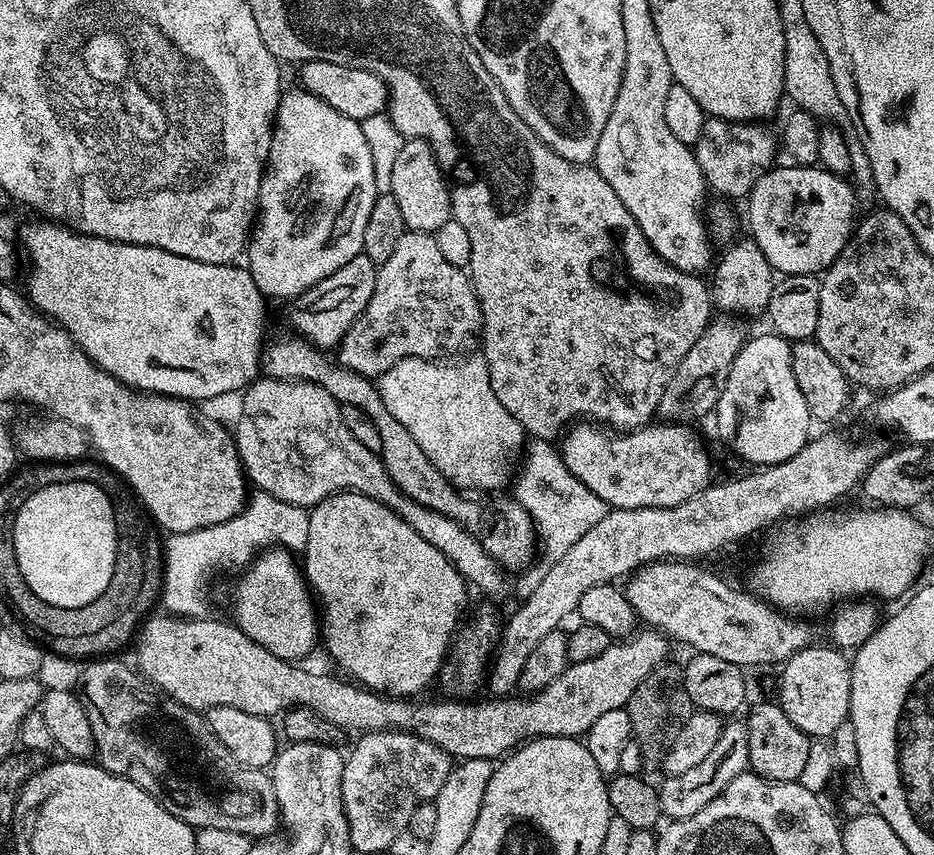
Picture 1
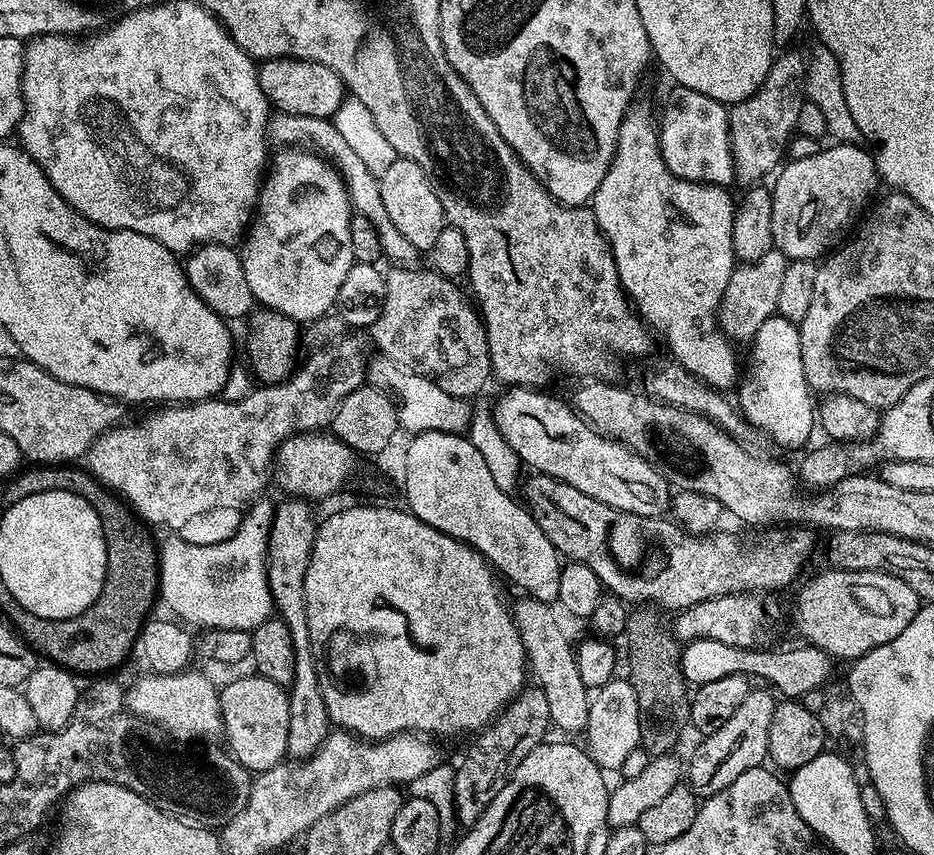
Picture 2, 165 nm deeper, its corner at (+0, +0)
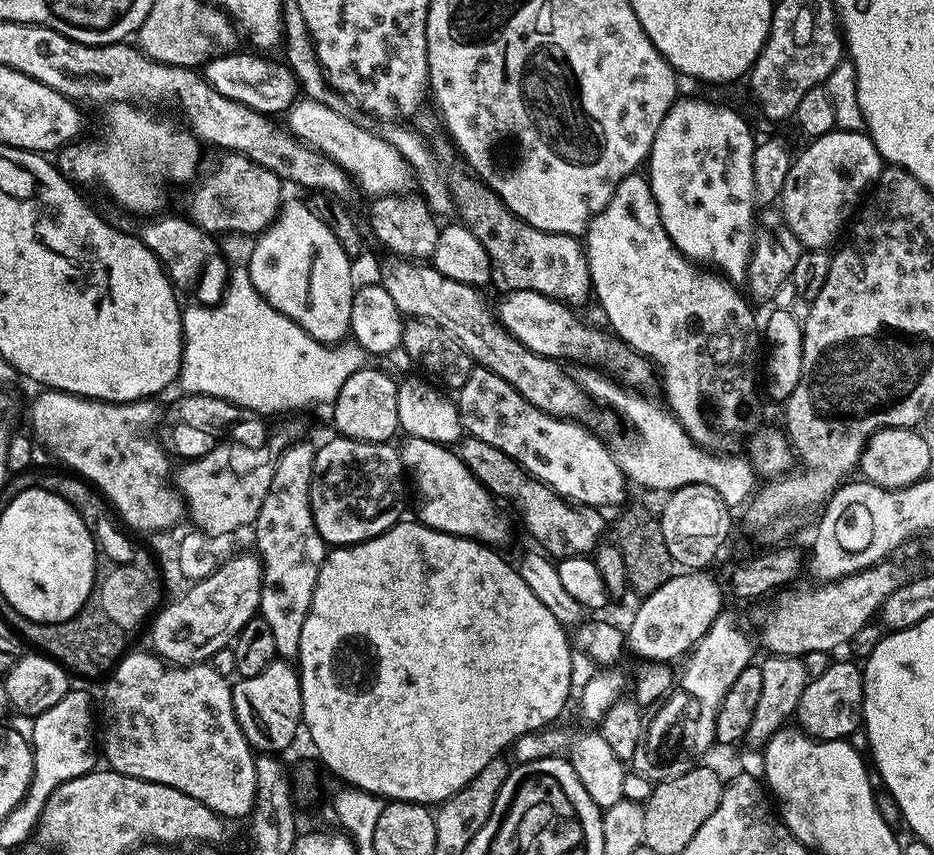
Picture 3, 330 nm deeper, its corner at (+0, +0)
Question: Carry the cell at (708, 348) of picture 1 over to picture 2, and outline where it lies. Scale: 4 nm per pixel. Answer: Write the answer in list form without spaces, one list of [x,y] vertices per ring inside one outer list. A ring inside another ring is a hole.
[[[779,250],[762,254],[749,264],[741,263],[730,274],[730,282],[726,282],[726,294],[722,294],[722,302],[718,313],[718,328],[729,340],[733,342],[751,341],[758,334],[758,326],[762,322],[776,316],[778,294],[780,292],[782,277],[786,274],[789,257]]]

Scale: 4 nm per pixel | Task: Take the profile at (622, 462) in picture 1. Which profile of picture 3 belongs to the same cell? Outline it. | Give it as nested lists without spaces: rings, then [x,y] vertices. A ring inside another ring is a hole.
[[[476,366],[466,382],[458,390],[458,405],[460,409],[463,431],[474,438],[482,438],[482,442],[490,442],[490,446],[498,446],[514,462],[531,474],[533,480],[541,480],[574,504],[584,504],[587,508],[607,509],[607,504],[625,503],[624,495],[630,489],[629,481],[613,456],[613,449],[603,444],[601,437],[593,429],[574,420],[560,420],[557,416],[538,410],[510,382],[498,378],[490,370]]]

